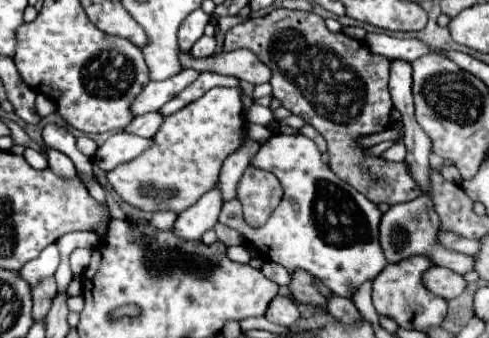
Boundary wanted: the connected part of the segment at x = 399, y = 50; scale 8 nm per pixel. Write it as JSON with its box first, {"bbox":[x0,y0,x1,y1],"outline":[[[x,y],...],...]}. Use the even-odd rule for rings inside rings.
{"bbox":[365,33,434,62],"outline":[[[368,33],[365,43],[375,54],[386,56],[390,61],[403,59],[413,62],[424,54],[432,54],[434,48],[418,39],[397,39],[386,33]]]}

